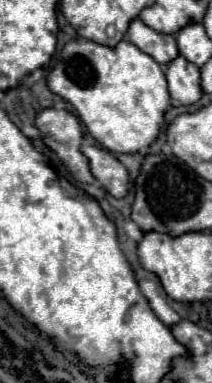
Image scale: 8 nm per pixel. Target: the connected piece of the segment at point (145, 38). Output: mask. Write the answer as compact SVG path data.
M133 19L129 23L129 29L127 29L125 37L127 37L129 43L137 45L137 49L151 55L159 65L165 65L179 55L173 35L159 33L159 31L147 27L141 19Z

